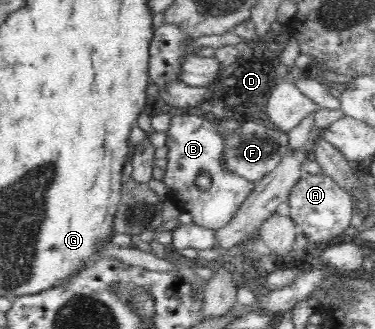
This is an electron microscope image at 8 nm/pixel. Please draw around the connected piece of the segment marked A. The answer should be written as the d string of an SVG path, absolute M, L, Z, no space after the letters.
M323 172L316 175L303 175L296 182L290 194L290 216L299 231L303 233L308 242L319 243L341 240L341 236L351 224L354 204L351 195L343 187Z

